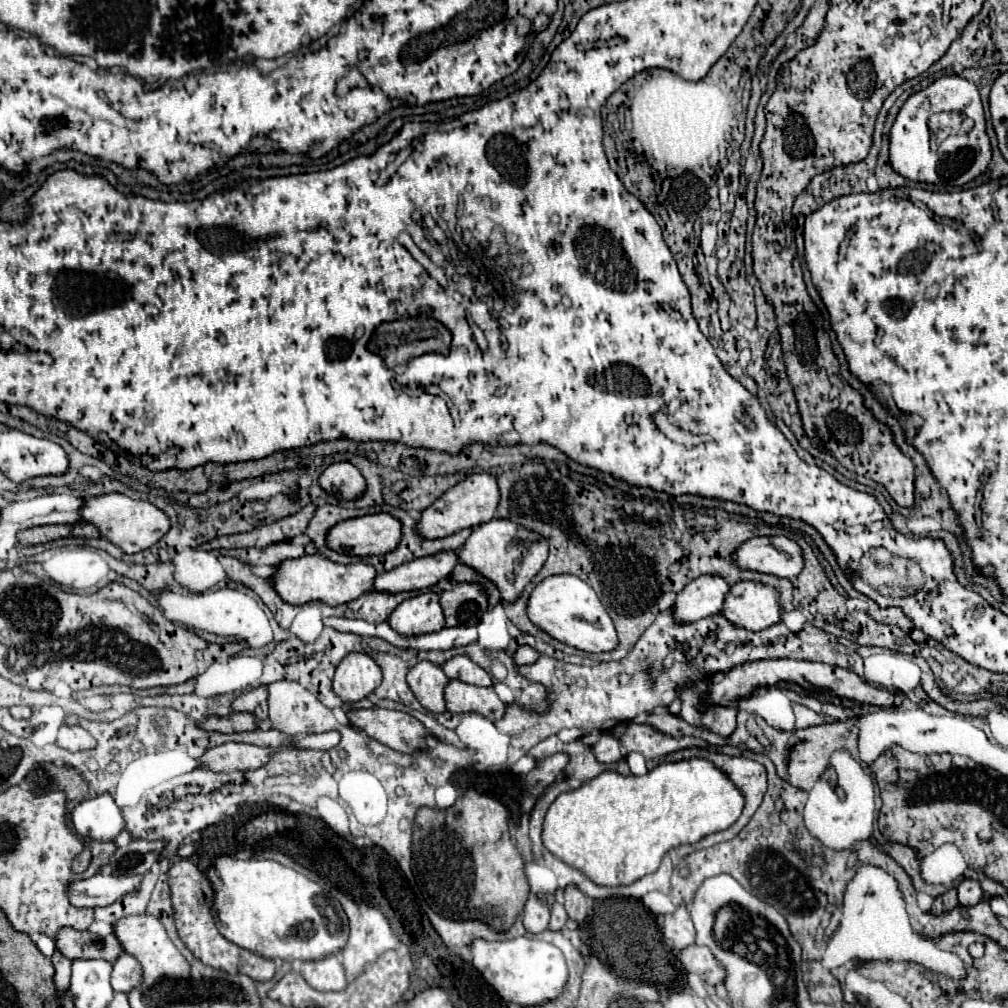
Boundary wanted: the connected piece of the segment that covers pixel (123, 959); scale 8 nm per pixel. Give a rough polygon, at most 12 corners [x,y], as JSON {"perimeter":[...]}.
{"perimeter":[[122,952],[112,962],[110,984],[128,992],[140,984],[140,964]]}

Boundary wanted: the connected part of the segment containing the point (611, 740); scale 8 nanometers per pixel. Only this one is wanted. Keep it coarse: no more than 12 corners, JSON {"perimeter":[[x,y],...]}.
{"perimeter":[[604,734],[592,746],[600,762],[622,758],[620,742],[614,734]]}

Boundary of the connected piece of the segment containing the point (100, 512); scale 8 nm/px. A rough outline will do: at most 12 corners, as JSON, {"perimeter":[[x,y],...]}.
{"perimeter":[[124,494],[88,498],[82,518],[126,554],[154,546],[170,518]]}

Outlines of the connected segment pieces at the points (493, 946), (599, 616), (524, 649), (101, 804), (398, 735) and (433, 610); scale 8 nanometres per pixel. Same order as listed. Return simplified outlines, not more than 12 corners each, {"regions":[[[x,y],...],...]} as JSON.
{"regions":[[[532,934],[474,938],[474,968],[518,1006],[560,996],[566,960]],[[578,576],[540,582],[528,616],[584,652],[618,646],[594,588]],[[520,646],[512,660],[516,666],[534,664],[538,652]],[[108,792],[82,800],[72,824],[92,840],[114,840],[122,812]],[[386,708],[346,712],[352,726],[398,750],[430,742],[410,714]],[[440,594],[404,600],[388,622],[404,636],[442,630]]]}

